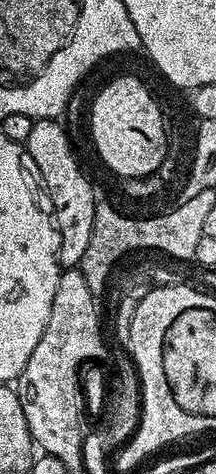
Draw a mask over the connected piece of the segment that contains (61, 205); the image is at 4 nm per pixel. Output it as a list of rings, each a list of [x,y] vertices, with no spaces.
[[[41,118],[31,123],[31,131],[25,143],[25,154],[35,165],[47,194],[51,197],[51,206],[55,209],[53,213],[53,225],[57,231],[57,253],[59,265],[63,268],[75,268],[82,263],[85,256],[85,248],[89,248],[89,236],[93,236],[93,220],[95,219],[95,202],[97,197],[96,187],[83,175],[79,162],[75,159],[75,150],[71,147],[71,138],[67,130],[62,126],[62,121],[54,118]]]

